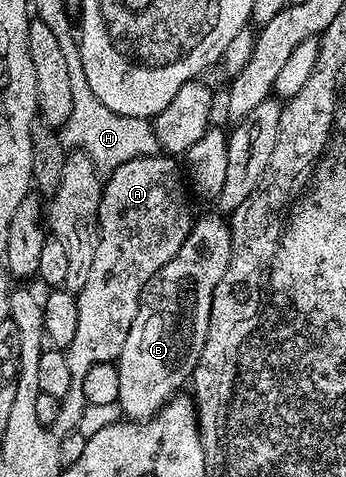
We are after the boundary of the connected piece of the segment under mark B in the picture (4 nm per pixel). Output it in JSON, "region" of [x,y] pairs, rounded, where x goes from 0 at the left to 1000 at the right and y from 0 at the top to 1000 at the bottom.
{"region":[[[610,444],[558,461],[549,493],[538,493],[538,509],[514,518],[514,535],[503,535],[480,560],[454,568],[405,614],[399,660],[387,660],[376,702],[364,702],[364,721],[353,725],[332,759],[341,769],[341,847],[367,881],[422,883],[442,874],[483,841],[529,818],[520,816],[529,807],[535,813],[546,805],[555,780],[566,776],[584,727],[595,719],[618,602],[630,602],[642,577],[653,577],[671,524],[668,470],[633,444]]]}

